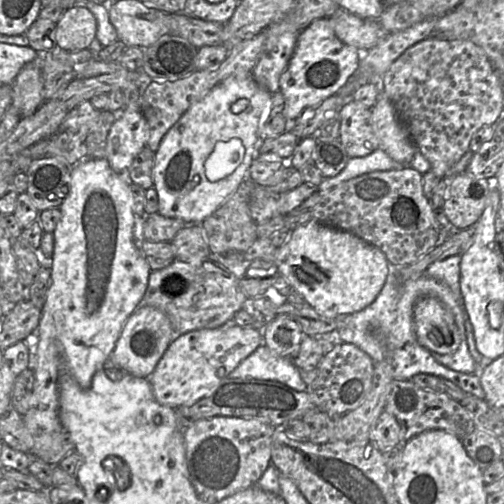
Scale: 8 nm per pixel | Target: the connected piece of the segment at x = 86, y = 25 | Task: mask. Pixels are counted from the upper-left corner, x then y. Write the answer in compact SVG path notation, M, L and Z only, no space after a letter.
M83 6L65 10L56 24L56 43L67 52L89 49L95 43L96 19Z

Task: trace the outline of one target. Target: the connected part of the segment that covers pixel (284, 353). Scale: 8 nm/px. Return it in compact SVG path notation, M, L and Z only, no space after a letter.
M278 316L263 331L263 343L281 357L290 357L303 339L299 323L288 316Z

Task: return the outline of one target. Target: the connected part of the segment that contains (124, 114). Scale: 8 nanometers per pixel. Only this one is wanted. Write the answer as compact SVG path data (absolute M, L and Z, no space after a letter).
M122 109L106 139L106 159L118 173L126 173L135 157L147 146L149 124L141 109Z

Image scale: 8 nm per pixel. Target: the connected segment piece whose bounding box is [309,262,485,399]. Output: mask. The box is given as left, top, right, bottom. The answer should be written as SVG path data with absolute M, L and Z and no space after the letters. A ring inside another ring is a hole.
M388 262L388 274L386 281L380 293L370 305L352 314L335 316L335 318L338 319L338 327L332 332L309 336L315 336L319 339L319 342L323 347L324 354L330 352L335 345L345 342L359 347L361 350L366 352L375 363L380 362L385 358L389 358L394 368L393 375L395 380L408 381L418 373L434 374L441 378L450 380L468 394L485 399L485 392L480 383L478 364L475 362L468 349L462 303L458 301L458 299L453 295L450 288L445 283L427 276L425 272L419 279L415 281L400 281L398 279L399 267L401 266ZM420 296L432 296L448 307L452 312L460 335L460 345L454 353L445 355L432 353L418 343L413 320L413 308L416 300Z

